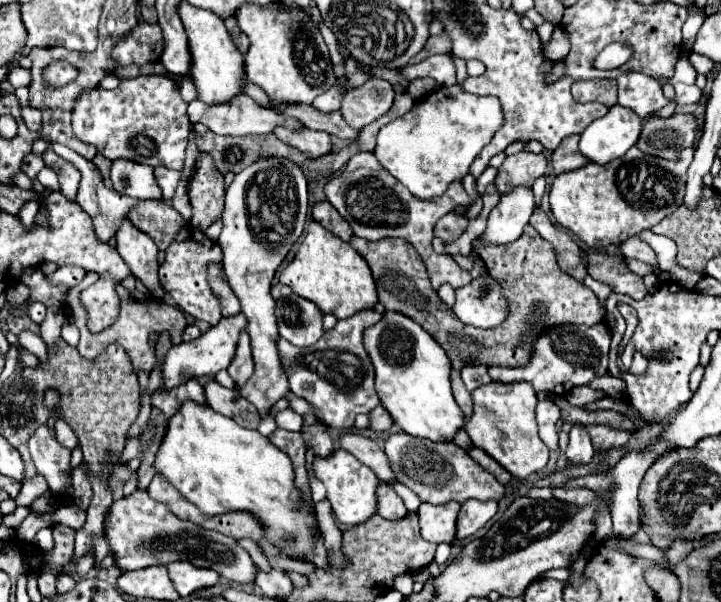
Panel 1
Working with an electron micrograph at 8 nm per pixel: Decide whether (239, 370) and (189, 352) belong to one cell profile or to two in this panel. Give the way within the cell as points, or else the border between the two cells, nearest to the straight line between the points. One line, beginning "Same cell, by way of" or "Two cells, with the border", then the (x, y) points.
Two cells, with the border (227, 370), (228, 365), (230, 365), (232, 359), (234, 358), (236, 352), (236, 343), (239, 339), (240, 333), (243, 330), (246, 330)

